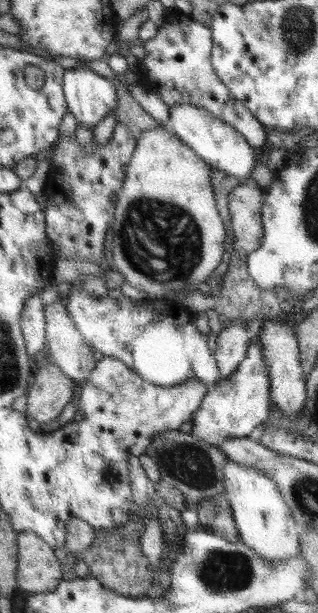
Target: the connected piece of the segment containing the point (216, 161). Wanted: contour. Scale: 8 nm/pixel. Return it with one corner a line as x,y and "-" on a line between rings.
179,105
174,106
169,112
170,120
163,123
166,130
177,134
202,160
218,170
246,181
252,170
256,168
256,160
261,157
261,161
263,161
265,151
250,146
246,138
238,130
225,124
216,116
209,114
206,110
191,105

